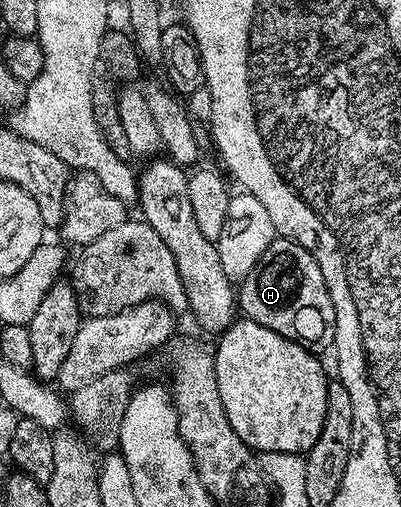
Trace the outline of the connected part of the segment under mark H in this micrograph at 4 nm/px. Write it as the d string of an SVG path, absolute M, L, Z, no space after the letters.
M277 238L270 242L270 246L266 250L266 254L262 254L262 258L258 258L258 262L254 266L254 270L250 270L250 274L239 285L238 288L238 308L247 319L258 322L262 326L266 326L270 330L274 330L278 334L282 334L287 340L292 340L295 344L300 344L303 348L313 354L321 354L333 347L336 343L336 315L334 314L334 302L330 298L330 290L326 290L326 278L322 278L322 270L318 266L318 262L313 256L305 250L298 242L293 240L285 240Z

